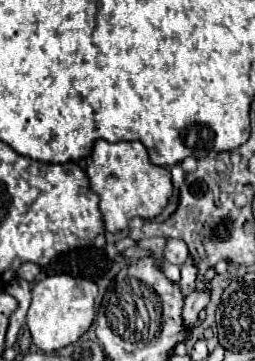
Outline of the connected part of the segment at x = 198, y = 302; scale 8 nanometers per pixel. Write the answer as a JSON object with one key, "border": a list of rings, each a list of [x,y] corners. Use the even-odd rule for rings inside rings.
{"border":[[[208,289],[204,293],[190,293],[186,299],[184,299],[184,307],[182,307],[182,325],[186,325],[186,329],[192,329],[194,323],[198,321],[198,313],[206,307],[210,299],[210,293]]]}

